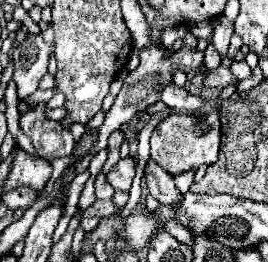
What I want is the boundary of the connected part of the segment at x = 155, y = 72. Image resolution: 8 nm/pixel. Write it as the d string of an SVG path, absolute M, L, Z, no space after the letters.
M162 46L140 48L140 64L138 64L138 68L126 74L124 86L122 86L122 90L118 92L118 96L116 96L112 108L110 108L108 114L106 114L104 124L102 124L100 130L98 130L98 142L94 144L92 154L88 154L82 162L78 162L76 172L84 172L84 170L88 168L90 158L92 158L98 150L102 150L102 148L108 146L108 136L110 136L116 128L120 128L124 122L130 122L134 116L138 116L140 112L148 110L148 106L152 106L154 102L160 100L162 86L166 86L166 82L172 82L172 74L174 74L176 70L182 70L184 74L190 74L192 70L202 68L202 66L204 66L204 52L200 52L200 50L196 50L196 48L182 46L182 48L180 48L178 52L174 52L174 54L170 54L170 52L168 52L166 48L162 48Z

